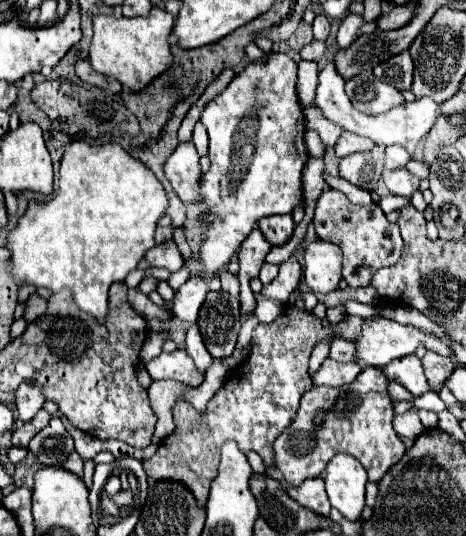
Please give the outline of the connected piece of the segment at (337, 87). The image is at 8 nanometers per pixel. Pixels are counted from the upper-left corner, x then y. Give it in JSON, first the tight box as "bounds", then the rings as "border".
{"bounds":[315,62,441,154],"border":[[[329,62],[321,74],[319,74],[319,86],[317,86],[317,98],[315,98],[315,106],[321,108],[321,112],[333,120],[335,124],[339,124],[343,130],[349,130],[353,134],[359,134],[359,136],[367,136],[371,138],[375,144],[385,144],[385,146],[391,146],[391,144],[399,144],[403,146],[409,154],[413,154],[417,142],[433,128],[433,124],[437,122],[437,116],[441,116],[441,104],[435,104],[433,98],[419,98],[415,102],[405,102],[401,106],[395,106],[391,108],[389,112],[385,114],[379,114],[379,116],[367,116],[367,114],[361,114],[359,110],[355,110],[343,90],[345,86],[345,80],[343,76],[337,72],[335,64]]]}

